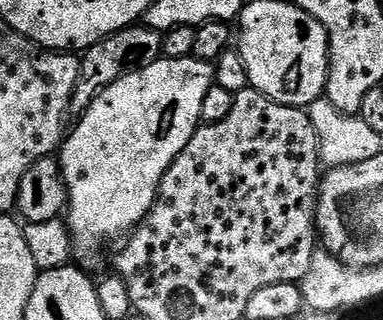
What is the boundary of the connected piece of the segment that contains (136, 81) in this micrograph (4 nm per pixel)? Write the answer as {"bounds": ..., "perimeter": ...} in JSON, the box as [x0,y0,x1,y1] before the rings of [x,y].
{"bounds":[60,55,214,261],"perimeter":[[[193,55],[184,59],[162,57],[152,67],[132,71],[107,89],[101,89],[92,103],[81,114],[78,126],[69,130],[60,146],[60,164],[66,186],[70,192],[68,224],[70,241],[74,244],[73,256],[82,261],[94,261],[102,253],[102,248],[118,236],[129,235],[142,224],[154,200],[158,198],[158,188],[176,155],[188,147],[188,139],[202,124],[200,107],[204,95],[214,86],[214,66]]]}

